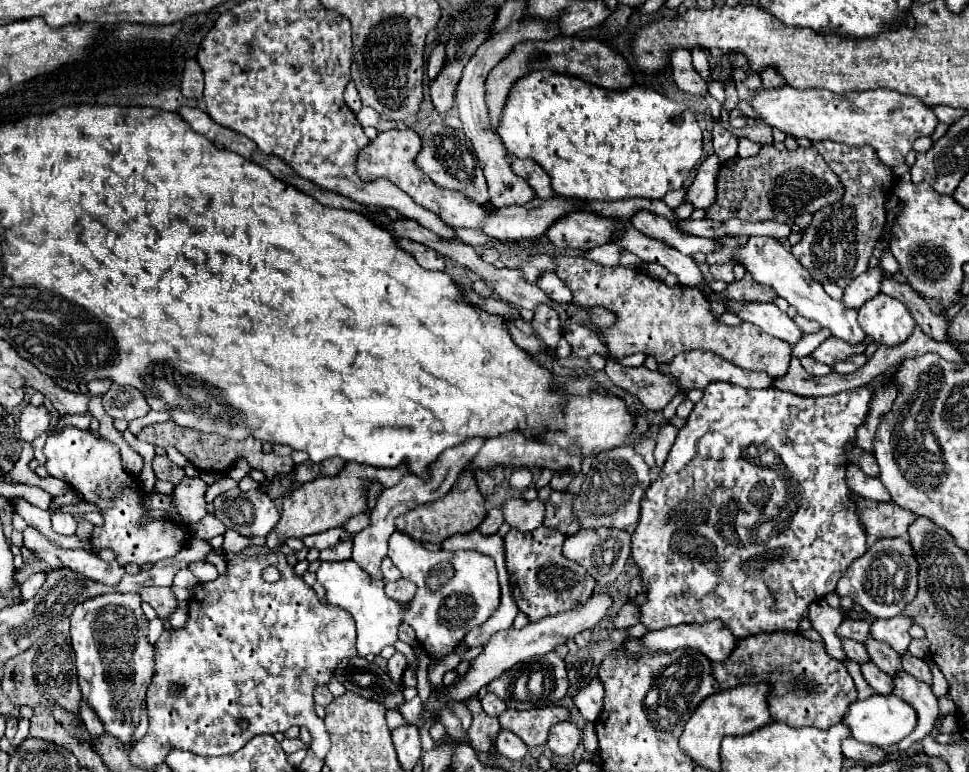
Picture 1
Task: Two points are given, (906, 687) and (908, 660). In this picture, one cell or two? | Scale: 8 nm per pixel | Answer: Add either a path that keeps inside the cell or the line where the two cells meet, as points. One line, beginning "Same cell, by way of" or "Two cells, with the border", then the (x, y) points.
Two cells, with the border (903, 673), (910, 674), (911, 676), (913, 676), (914, 679), (921, 680), (921, 682), (926, 682), (927, 684), (931, 685)

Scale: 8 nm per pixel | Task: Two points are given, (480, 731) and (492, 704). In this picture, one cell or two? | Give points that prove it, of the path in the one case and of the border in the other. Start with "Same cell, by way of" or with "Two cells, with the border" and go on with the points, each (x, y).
Two cells, with the border (480, 700), (481, 706), (483, 707), (485, 714), (487, 714), (487, 716), (490, 716), (491, 718), (498, 719)

